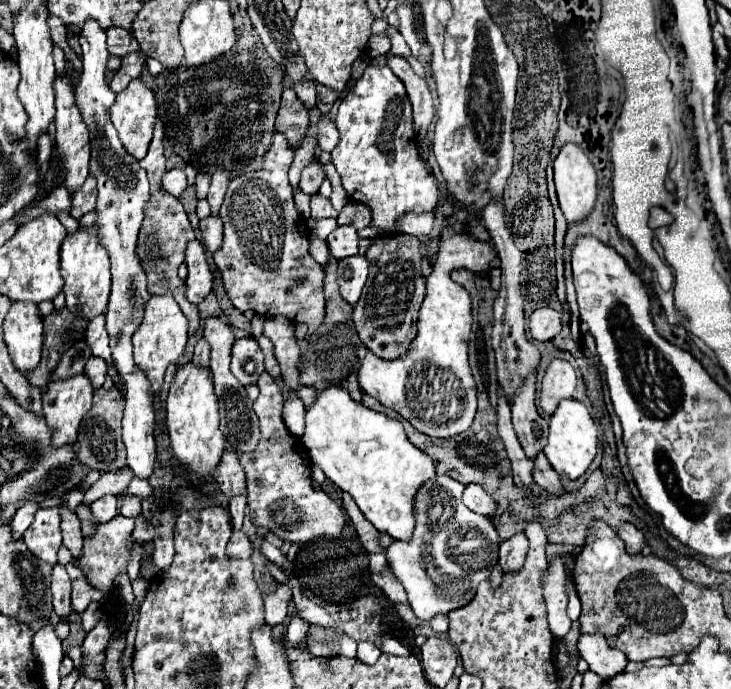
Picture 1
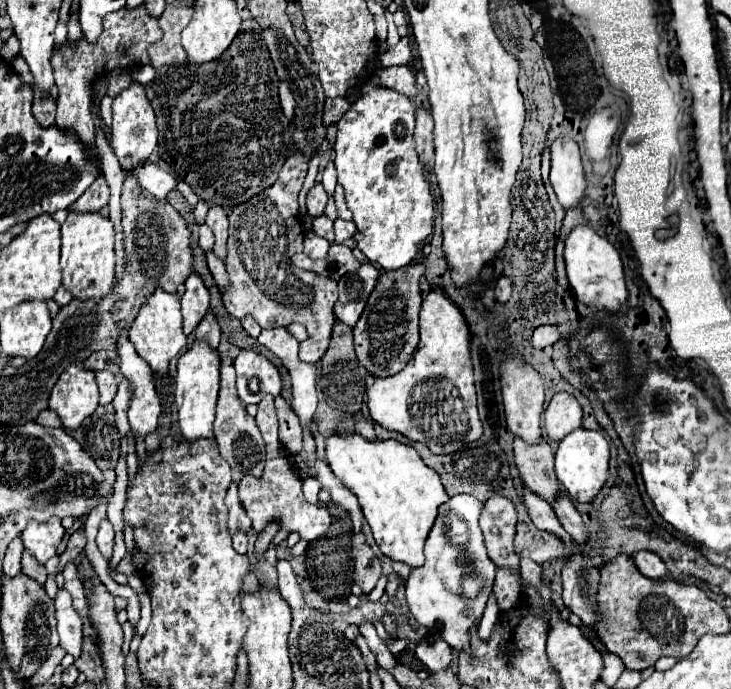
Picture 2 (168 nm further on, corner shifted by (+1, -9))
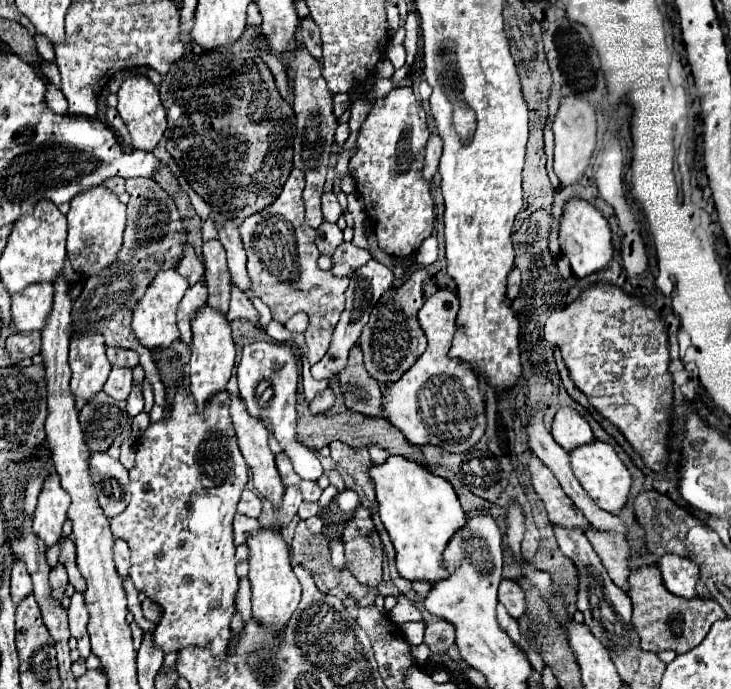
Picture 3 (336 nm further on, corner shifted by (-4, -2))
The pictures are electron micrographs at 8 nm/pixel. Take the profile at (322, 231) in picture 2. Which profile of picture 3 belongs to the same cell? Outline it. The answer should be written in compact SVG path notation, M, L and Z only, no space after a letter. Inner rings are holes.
M322 222L316 230L316 246L320 254L332 254L334 248L342 242L342 230L332 222Z

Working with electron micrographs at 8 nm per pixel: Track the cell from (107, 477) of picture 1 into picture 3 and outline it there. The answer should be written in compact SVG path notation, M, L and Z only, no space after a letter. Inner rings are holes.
M58 562L52 572L50 572L50 586L52 586L52 594L56 600L60 600L64 596L64 590L66 590L66 584L68 584L68 578L66 578L66 568L62 562Z

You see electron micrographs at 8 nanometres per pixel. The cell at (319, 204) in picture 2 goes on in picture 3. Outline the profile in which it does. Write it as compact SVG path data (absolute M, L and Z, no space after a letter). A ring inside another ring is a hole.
M334 190L322 194L322 214L324 214L324 220L328 220L328 222L336 222L340 218L342 208L338 204L338 198L336 198Z

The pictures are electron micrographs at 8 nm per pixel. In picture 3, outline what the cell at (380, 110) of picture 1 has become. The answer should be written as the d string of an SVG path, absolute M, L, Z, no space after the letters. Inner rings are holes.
M394 88L390 94L372 102L368 116L358 130L356 152L348 162L356 190L364 200L366 214L374 222L378 246L394 258L416 254L422 240L434 230L434 198L428 180L422 176L428 134L426 112L412 88Z

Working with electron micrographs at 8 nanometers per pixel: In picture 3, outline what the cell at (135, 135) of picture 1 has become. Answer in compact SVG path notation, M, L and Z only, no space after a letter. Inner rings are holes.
M134 76L134 78L124 80L120 90L118 90L118 106L116 106L116 110L120 112L124 124L128 126L132 146L136 150L152 152L158 146L158 142L160 142L160 138L162 138L164 130L166 130L166 112L164 112L164 106L160 102L156 86L146 76Z

